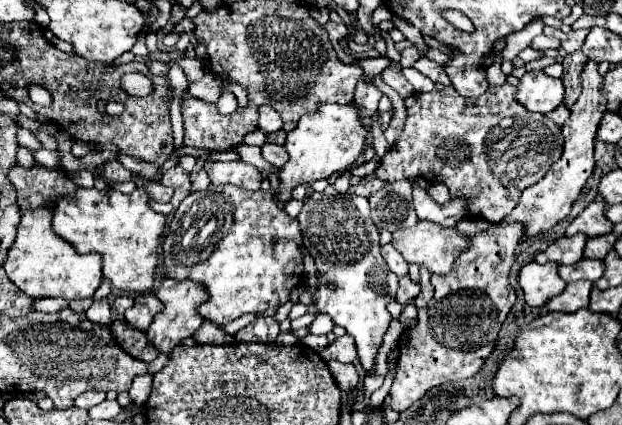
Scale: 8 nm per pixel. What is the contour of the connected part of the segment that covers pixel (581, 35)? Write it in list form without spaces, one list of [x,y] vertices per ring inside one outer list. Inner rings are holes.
[[[581,29],[581,31],[569,31],[569,39],[563,43],[563,49],[565,49],[567,53],[577,51],[577,49],[583,45],[583,41],[585,41],[587,33],[589,33],[589,29]]]

